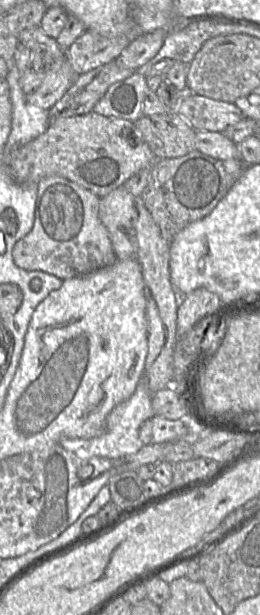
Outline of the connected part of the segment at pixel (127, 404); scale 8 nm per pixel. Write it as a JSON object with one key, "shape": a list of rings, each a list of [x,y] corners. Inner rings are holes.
{"shape":[[[142,375],[134,393],[124,402],[112,409],[106,418],[104,432],[99,436],[81,438],[62,438],[58,443],[64,449],[76,453],[81,458],[103,457],[118,459],[125,455],[130,455],[139,451],[144,444],[139,438],[141,424],[154,416],[151,406],[152,393],[146,384],[146,379]]]}

